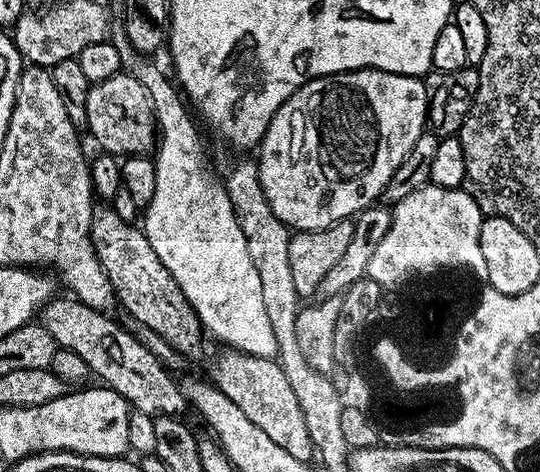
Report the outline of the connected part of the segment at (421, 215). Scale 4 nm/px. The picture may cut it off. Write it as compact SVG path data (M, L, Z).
M429 182L414 190L414 194L406 194L406 198L392 208L390 230L386 230L386 238L378 242L367 275L382 285L412 269L428 268L432 264L471 264L476 271L484 273L486 262L480 245L484 218L476 199L463 187L443 188Z

